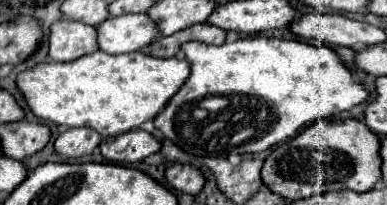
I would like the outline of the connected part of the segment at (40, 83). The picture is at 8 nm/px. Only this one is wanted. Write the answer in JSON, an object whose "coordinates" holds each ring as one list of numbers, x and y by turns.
{"coordinates":[[96,51,76,61,50,61,24,71,18,75,18,87,36,117,68,127,90,127,102,137,112,137,154,119,178,93,188,75,190,65,182,57,158,59,140,51,128,55]]}

